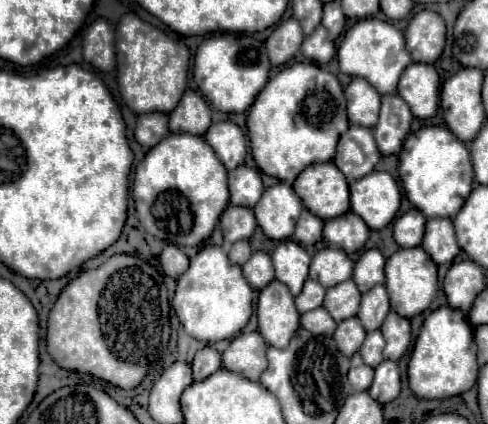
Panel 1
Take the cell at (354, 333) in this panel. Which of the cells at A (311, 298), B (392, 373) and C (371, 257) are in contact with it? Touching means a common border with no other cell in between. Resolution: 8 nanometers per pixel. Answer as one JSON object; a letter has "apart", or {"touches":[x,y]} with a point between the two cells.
{"A":"apart","B":"apart","C":"apart"}

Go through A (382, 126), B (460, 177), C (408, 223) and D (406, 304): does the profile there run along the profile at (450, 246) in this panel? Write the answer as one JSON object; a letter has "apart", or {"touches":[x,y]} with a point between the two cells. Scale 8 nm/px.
{"A":"apart","B":{"touches":[439,217]},"C":{"touches":[424,230]},"D":{"touches":[428,255]}}

